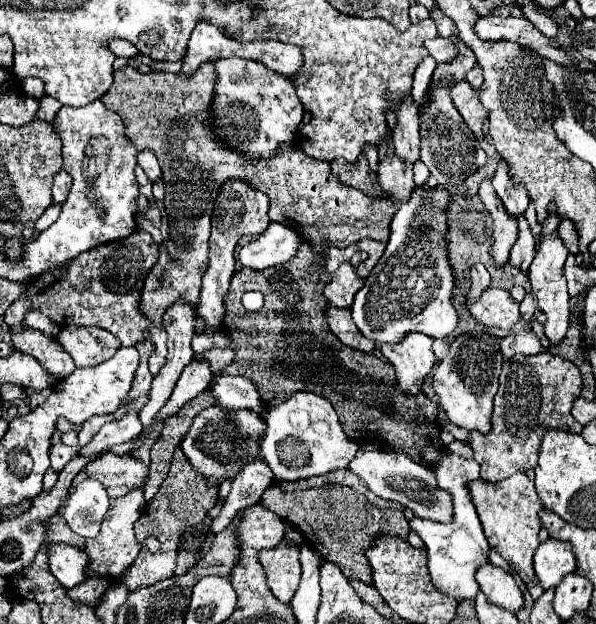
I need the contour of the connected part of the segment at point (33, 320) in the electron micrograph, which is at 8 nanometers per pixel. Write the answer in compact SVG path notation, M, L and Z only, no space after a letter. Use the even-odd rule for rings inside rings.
M28 312L26 318L24 318L24 324L26 328L36 328L36 330L44 330L48 336L56 338L56 332L60 330L60 326L56 322L52 322L50 318L46 318L44 314L40 312Z

